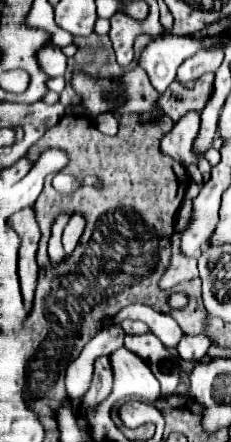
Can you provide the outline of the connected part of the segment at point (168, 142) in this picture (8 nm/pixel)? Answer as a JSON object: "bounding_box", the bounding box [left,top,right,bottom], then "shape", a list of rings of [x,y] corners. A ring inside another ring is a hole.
{"bounding_box":[161,111,211,175],"shape":[[[191,111],[187,115],[183,115],[169,135],[163,137],[161,141],[161,151],[165,155],[171,155],[175,161],[183,164],[184,166],[189,166],[192,163],[199,165],[201,173],[207,175],[211,173],[211,165],[205,161],[205,159],[195,159],[195,152],[193,151],[193,141],[197,136],[199,131],[199,113]],[[179,153],[187,153],[187,155],[179,155]],[[183,157],[183,159],[179,159]]]}

